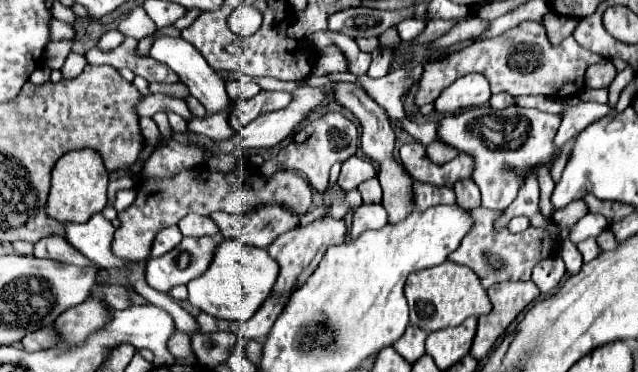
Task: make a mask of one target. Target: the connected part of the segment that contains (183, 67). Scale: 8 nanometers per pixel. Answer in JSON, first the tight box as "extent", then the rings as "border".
{"extent":[149,37,229,113],"border":[[[159,37],[149,53],[153,59],[169,65],[179,79],[189,87],[191,95],[209,111],[209,113],[221,113],[221,111],[229,111],[229,95],[225,91],[225,83],[215,75],[215,71],[207,65],[207,61],[203,59],[203,55],[185,39],[175,39],[175,37]]]}

